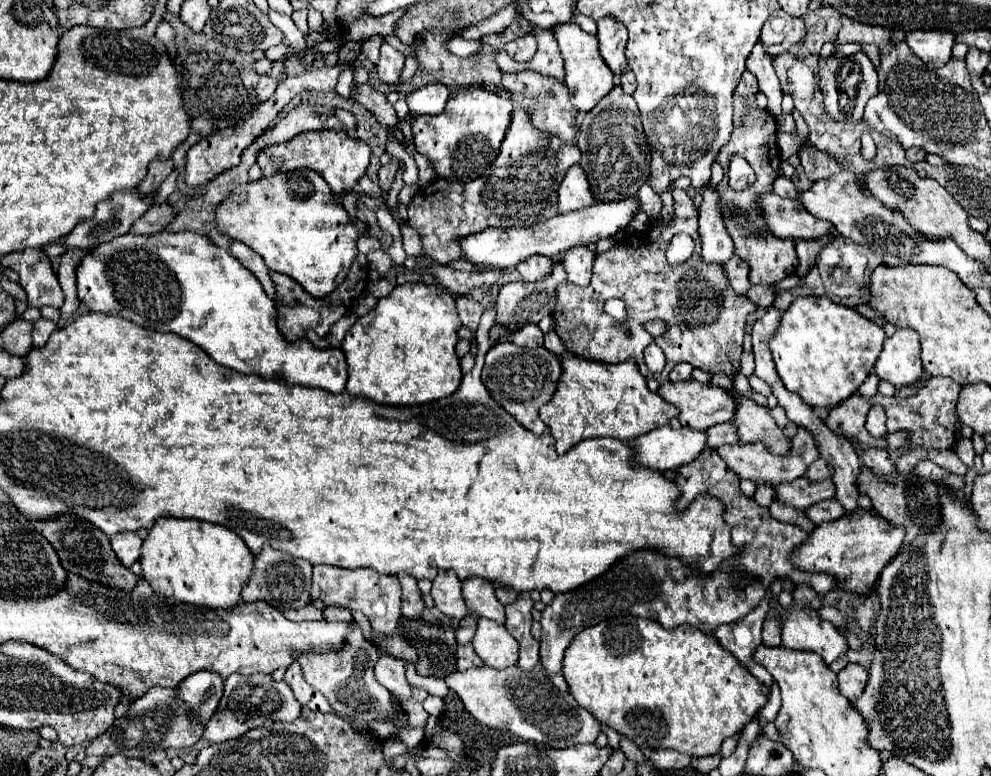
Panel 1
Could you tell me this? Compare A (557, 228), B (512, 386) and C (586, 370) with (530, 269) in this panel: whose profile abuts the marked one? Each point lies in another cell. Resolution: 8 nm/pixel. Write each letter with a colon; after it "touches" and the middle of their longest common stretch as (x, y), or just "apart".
A: touches (532, 256)
B: apart
C: apart

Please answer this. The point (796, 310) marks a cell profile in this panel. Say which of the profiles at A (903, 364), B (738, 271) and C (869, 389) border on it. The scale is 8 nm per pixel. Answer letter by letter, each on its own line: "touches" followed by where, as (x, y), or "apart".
A: touches (879, 354)
B: apart
C: touches (863, 381)

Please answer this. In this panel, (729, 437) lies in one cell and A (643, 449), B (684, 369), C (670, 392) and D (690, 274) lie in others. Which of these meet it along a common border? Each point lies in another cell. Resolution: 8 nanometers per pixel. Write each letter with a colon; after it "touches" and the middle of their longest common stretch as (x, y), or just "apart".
A: touches (706, 439)
B: apart
C: touches (718, 424)
D: apart

